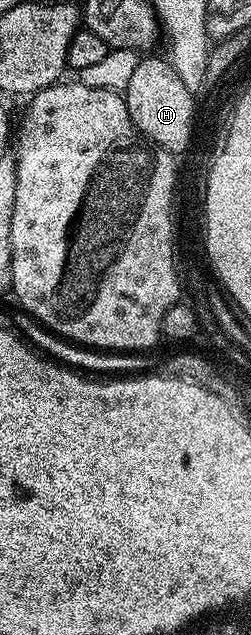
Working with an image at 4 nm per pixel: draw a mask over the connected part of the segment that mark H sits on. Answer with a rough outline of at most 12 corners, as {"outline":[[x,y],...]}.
{"outline":[[140,58],[123,94],[153,146],[195,139],[195,95],[168,58]]}

